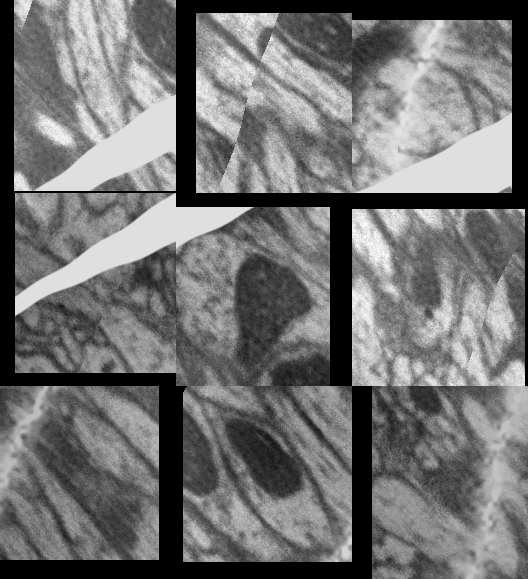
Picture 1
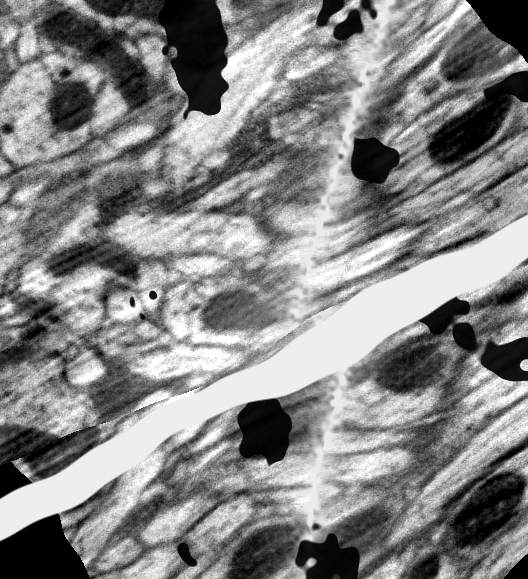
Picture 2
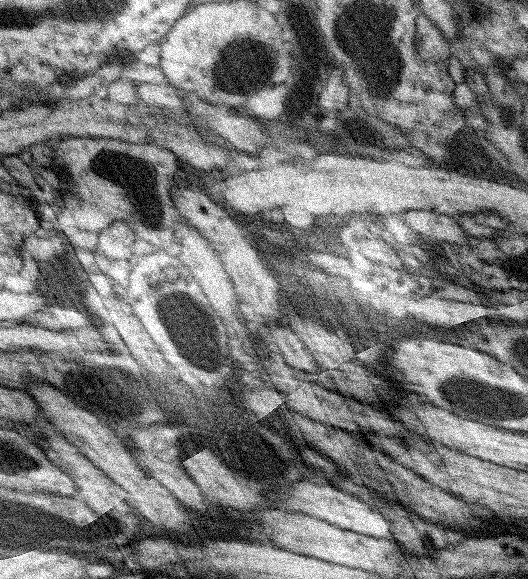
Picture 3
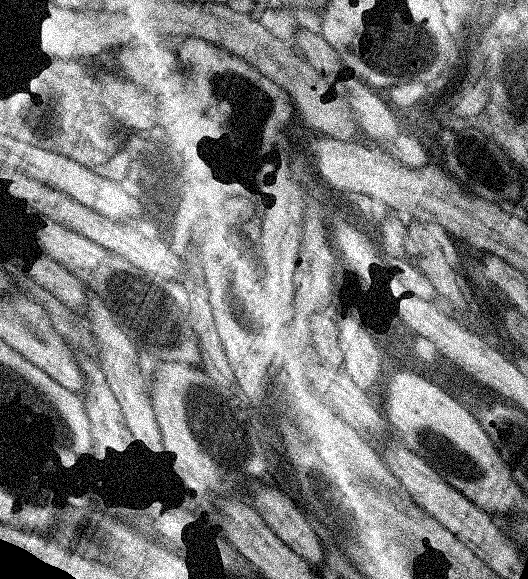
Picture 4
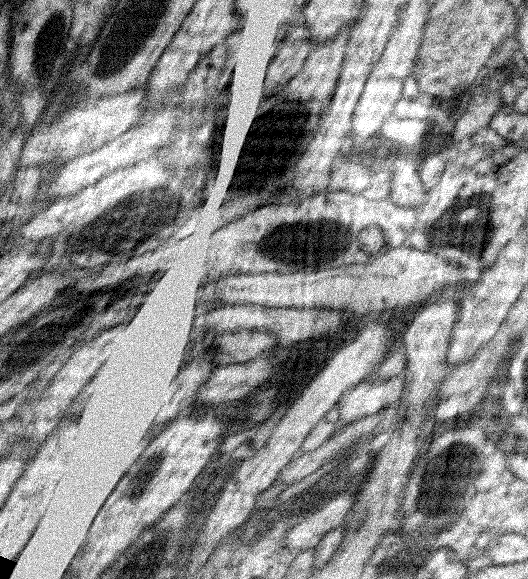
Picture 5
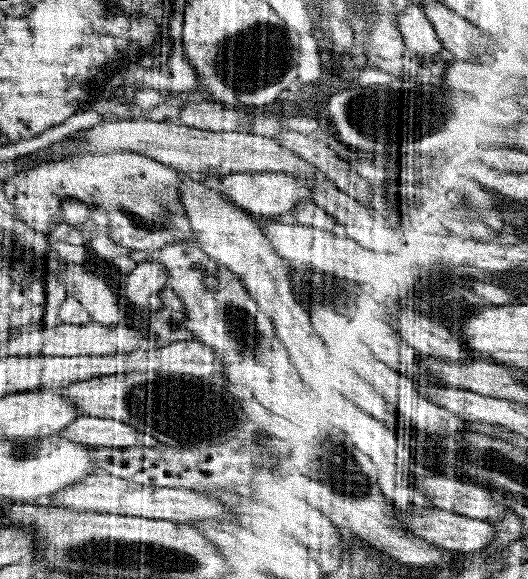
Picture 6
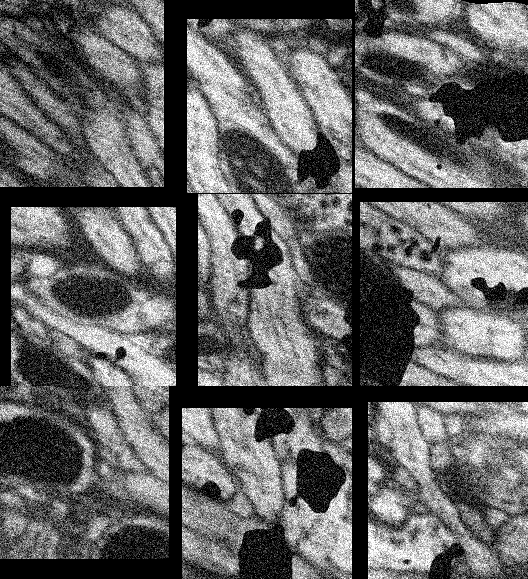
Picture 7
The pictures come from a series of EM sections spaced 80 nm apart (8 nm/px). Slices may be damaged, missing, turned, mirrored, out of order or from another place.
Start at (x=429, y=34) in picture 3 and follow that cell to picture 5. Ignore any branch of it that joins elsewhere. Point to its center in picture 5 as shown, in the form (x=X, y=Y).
(x=512, y=548)

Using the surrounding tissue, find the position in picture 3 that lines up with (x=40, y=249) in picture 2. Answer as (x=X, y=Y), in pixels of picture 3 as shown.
(x=109, y=141)

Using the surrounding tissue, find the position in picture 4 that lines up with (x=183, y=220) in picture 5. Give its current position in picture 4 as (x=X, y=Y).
(x=221, y=390)

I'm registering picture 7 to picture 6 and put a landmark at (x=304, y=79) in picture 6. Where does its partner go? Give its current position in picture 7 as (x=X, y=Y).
(x=104, y=519)

